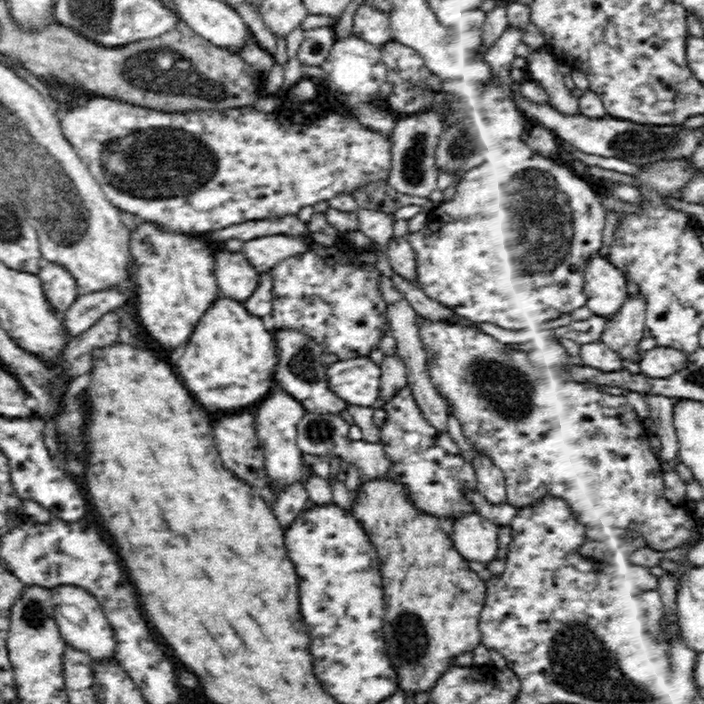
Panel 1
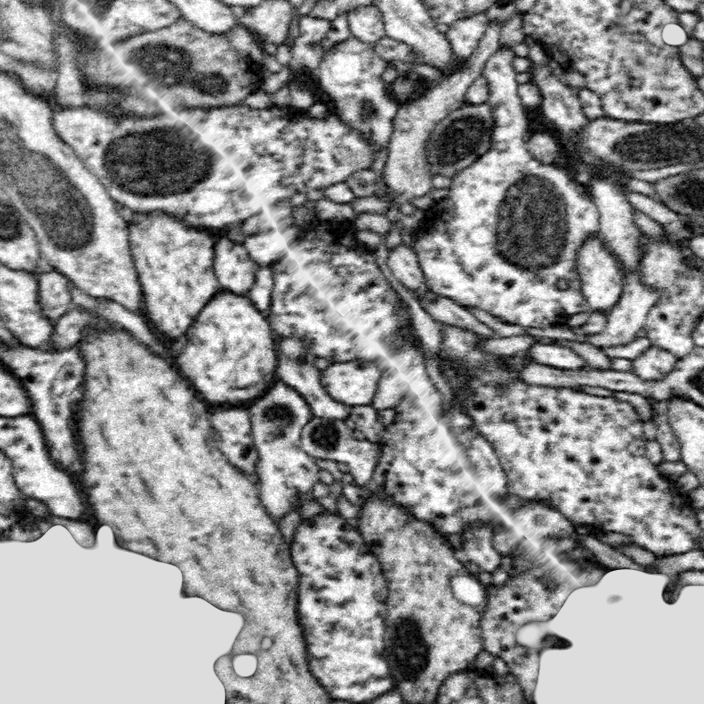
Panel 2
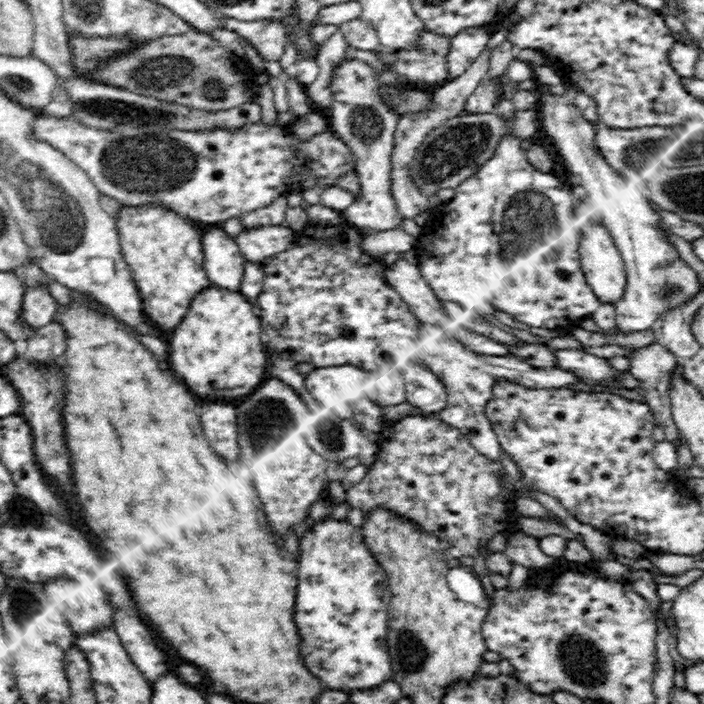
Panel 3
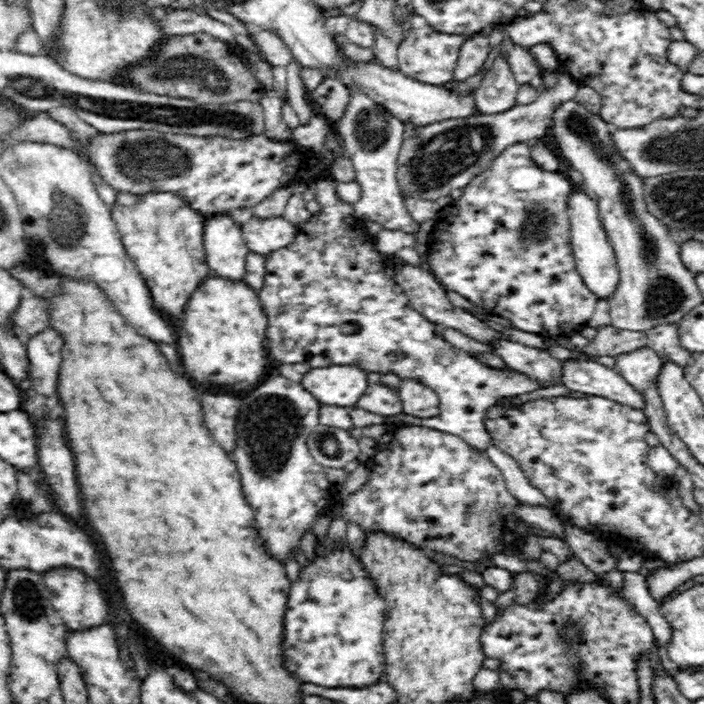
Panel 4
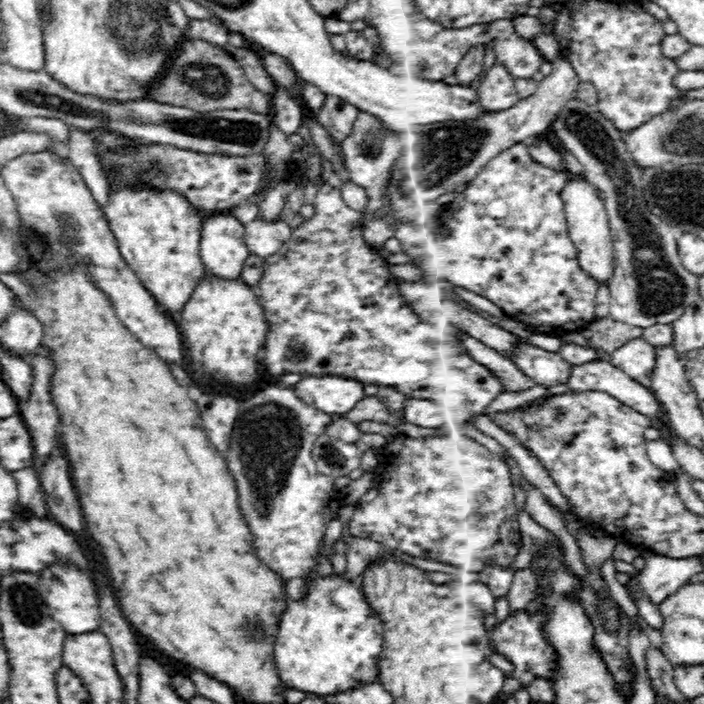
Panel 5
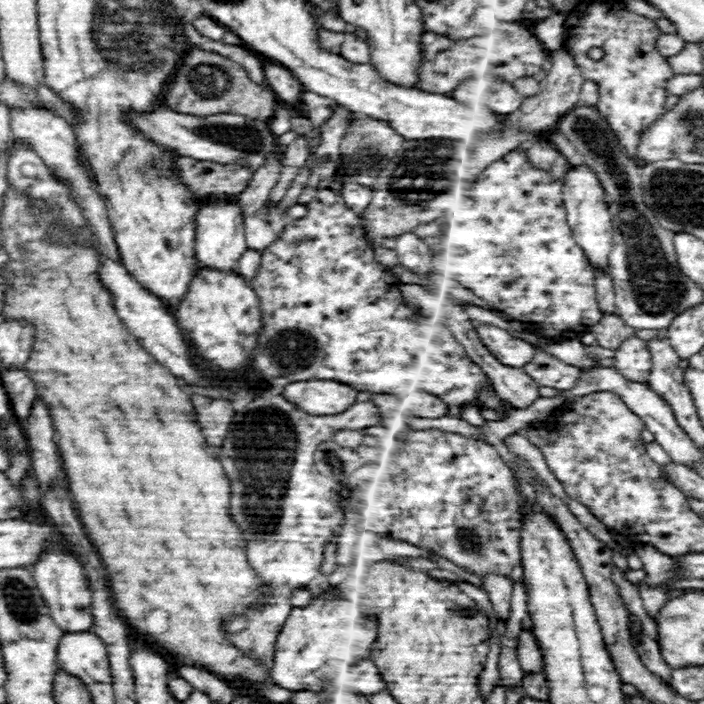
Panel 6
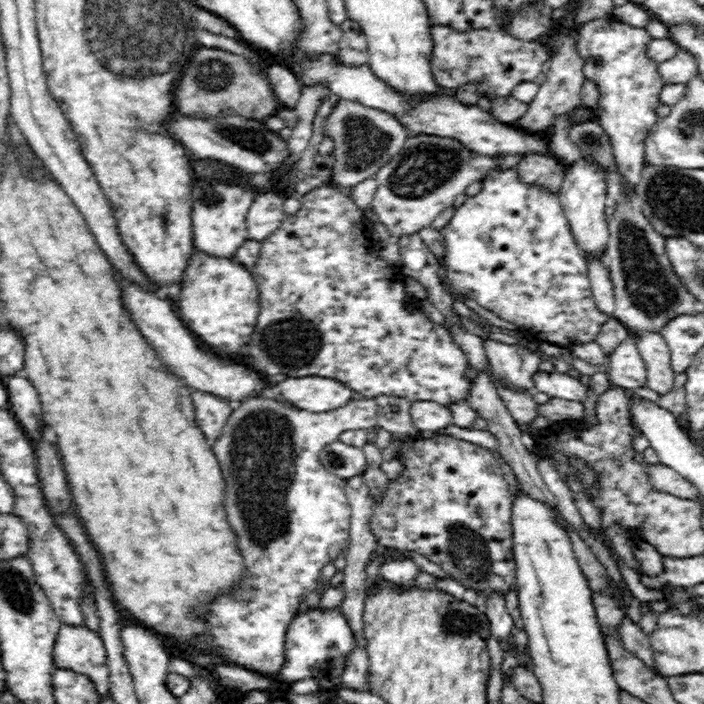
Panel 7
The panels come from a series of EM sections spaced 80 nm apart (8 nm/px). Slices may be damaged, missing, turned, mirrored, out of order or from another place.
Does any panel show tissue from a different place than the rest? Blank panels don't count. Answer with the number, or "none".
none

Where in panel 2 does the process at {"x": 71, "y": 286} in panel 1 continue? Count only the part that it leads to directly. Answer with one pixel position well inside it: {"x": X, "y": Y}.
{"x": 54, "y": 291}

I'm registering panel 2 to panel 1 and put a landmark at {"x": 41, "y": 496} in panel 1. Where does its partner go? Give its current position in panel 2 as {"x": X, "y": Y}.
{"x": 43, "y": 495}

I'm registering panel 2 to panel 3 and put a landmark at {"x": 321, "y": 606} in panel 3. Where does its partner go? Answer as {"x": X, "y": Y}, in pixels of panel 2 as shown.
{"x": 319, "y": 613}

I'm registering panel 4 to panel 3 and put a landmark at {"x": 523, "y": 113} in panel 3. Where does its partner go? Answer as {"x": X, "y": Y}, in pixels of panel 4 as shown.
{"x": 528, "y": 109}

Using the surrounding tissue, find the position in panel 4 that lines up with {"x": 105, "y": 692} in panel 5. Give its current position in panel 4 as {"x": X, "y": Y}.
{"x": 105, "y": 686}

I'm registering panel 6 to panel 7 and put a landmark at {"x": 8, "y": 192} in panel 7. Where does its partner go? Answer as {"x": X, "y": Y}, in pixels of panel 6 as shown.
{"x": 7, "y": 198}

